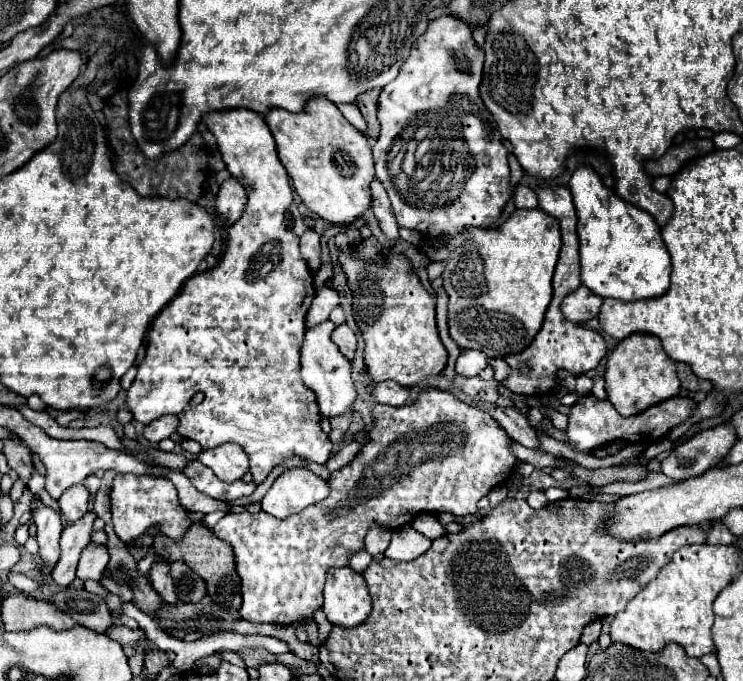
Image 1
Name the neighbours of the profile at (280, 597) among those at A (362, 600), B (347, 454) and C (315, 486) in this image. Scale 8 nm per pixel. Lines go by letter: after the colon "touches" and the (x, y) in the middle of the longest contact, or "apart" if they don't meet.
A: touches (325, 580)
B: touches (350, 460)
C: touches (299, 511)

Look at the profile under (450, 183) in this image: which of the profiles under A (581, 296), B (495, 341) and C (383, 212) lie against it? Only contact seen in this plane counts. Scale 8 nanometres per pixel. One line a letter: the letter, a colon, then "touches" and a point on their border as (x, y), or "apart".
A: apart
B: touches (458, 233)
C: touches (388, 199)

